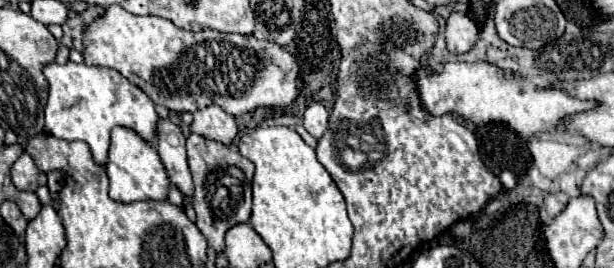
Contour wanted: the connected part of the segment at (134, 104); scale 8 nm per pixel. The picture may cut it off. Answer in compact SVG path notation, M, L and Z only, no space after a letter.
M47 64L43 74L49 82L49 96L45 106L45 128L51 136L63 140L87 142L97 164L107 162L109 132L113 126L127 126L141 138L151 142L155 138L157 112L151 98L113 68L87 66L87 64Z

